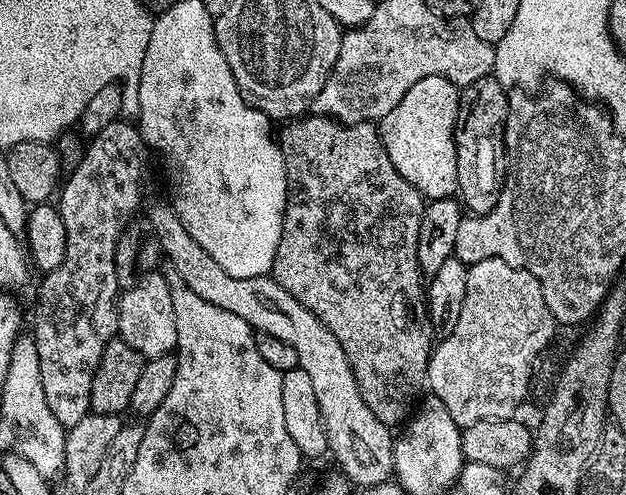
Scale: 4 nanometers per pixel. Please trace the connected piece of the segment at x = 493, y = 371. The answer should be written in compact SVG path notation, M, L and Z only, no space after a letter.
M487 258L483 262L468 265L467 294L463 294L463 310L459 310L459 322L447 337L438 339L429 353L427 388L432 395L447 406L451 418L460 429L484 420L508 420L525 400L529 379L533 376L533 363L541 351L553 340L555 321L547 310L545 289L526 268L516 268L499 258Z

